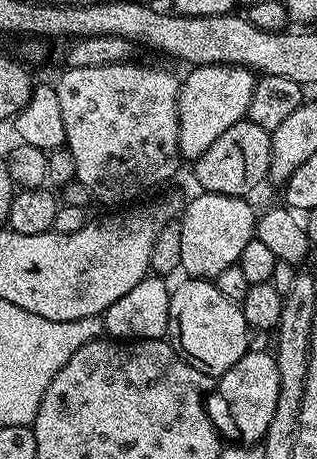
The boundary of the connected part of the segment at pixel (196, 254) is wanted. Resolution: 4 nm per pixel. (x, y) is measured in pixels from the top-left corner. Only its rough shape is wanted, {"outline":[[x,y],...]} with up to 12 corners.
{"outline":[[197,192],[180,269],[214,279],[256,236],[251,200]]}

